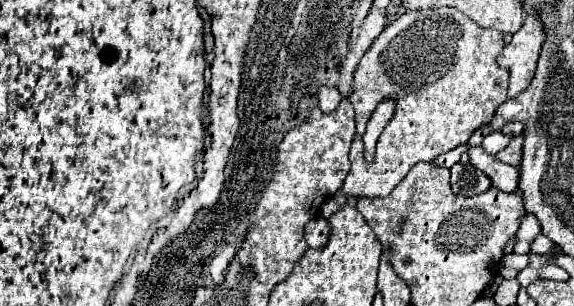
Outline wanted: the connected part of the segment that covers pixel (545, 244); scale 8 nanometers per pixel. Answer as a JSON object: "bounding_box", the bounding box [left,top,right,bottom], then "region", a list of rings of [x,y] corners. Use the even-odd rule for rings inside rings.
{"bounding_box":[531,234,556,255],"region":[[[540,234],[531,244],[531,252],[535,255],[546,255],[554,248],[556,244],[543,234]]]}

